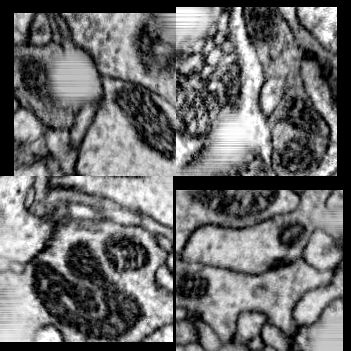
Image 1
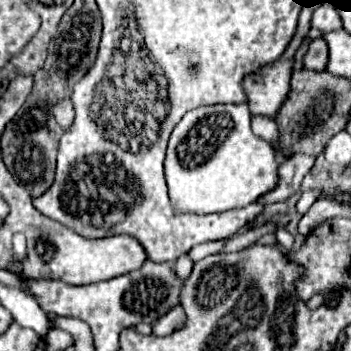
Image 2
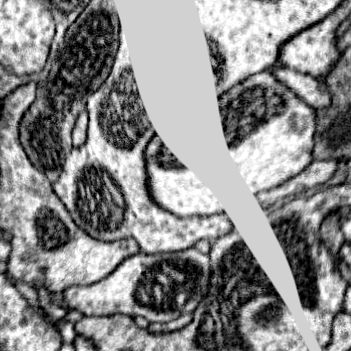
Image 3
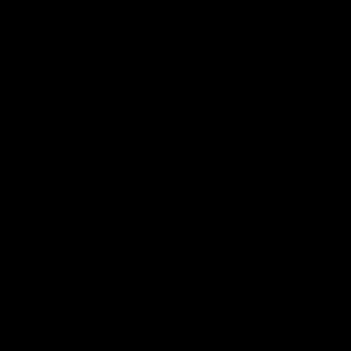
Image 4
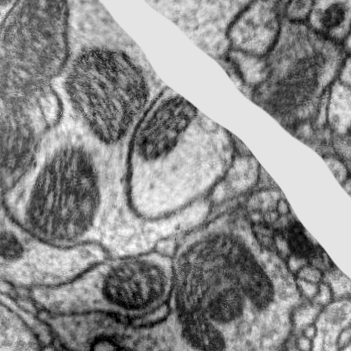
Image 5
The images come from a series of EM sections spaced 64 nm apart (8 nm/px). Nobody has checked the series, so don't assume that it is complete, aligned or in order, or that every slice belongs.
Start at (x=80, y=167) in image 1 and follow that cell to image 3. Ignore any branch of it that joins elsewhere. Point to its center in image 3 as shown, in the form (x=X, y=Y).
(x=275, y=152)

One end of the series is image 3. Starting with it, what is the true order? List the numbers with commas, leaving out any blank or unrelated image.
3, 5, 2, 1

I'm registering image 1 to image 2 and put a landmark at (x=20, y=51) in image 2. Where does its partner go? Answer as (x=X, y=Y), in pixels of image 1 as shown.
(x=315, y=34)

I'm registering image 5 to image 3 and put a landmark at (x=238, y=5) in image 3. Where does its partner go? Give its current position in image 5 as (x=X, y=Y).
(x=175, y=4)

